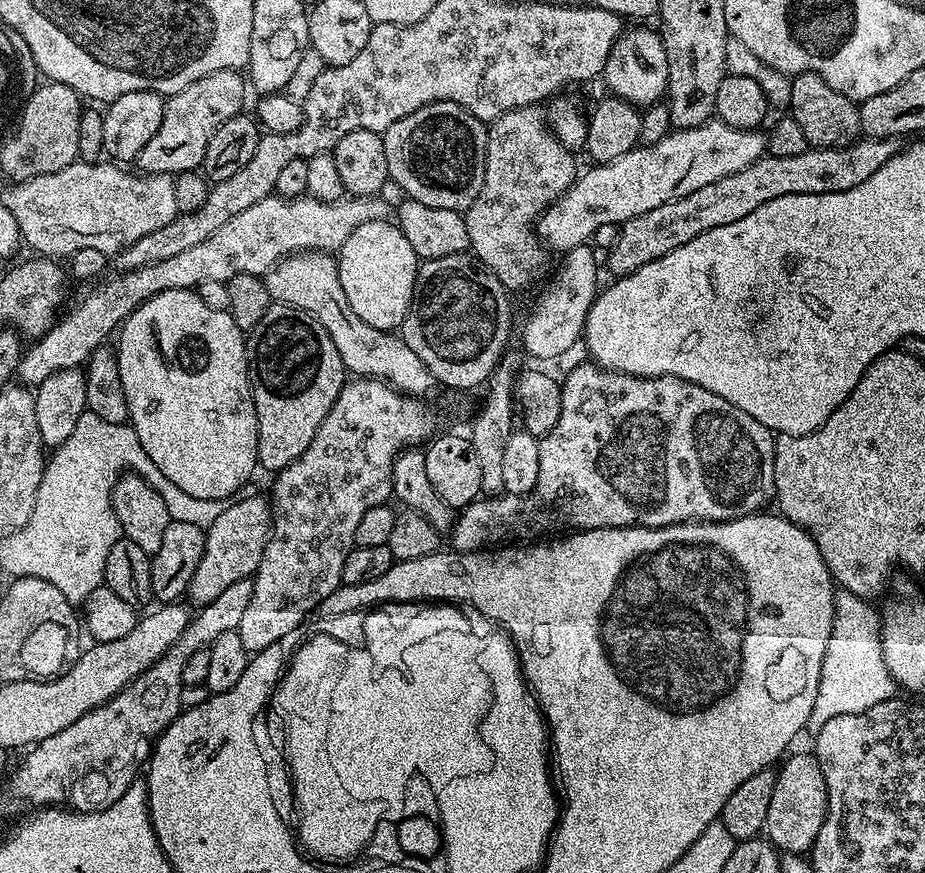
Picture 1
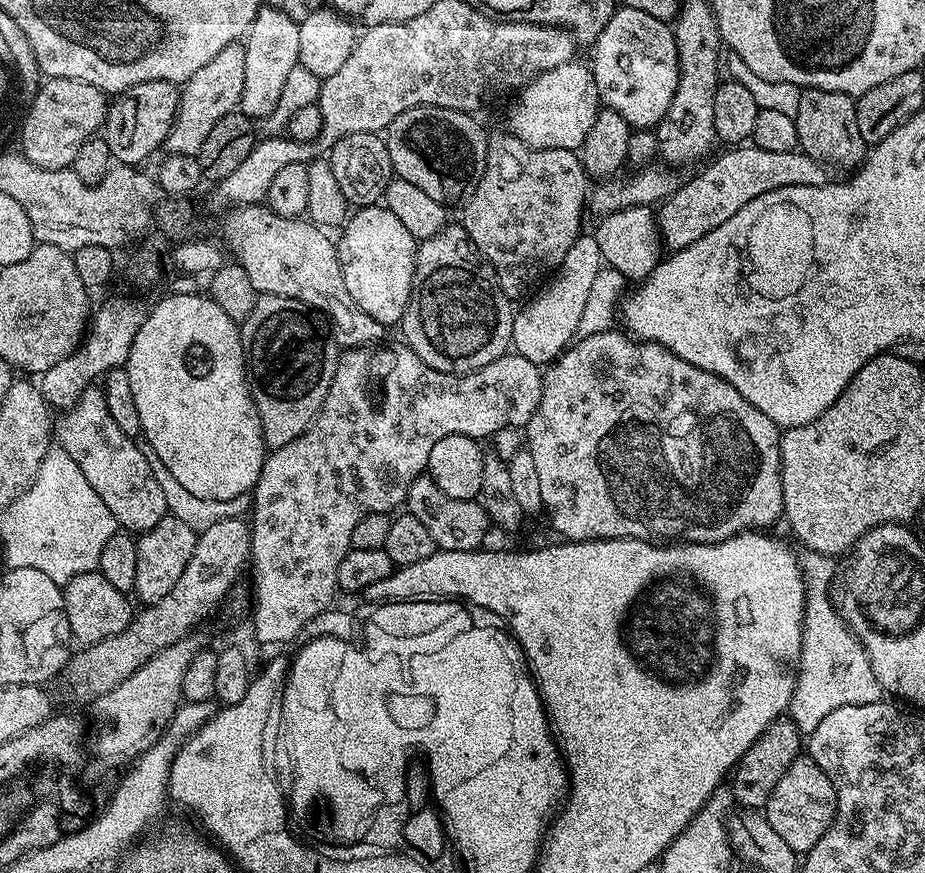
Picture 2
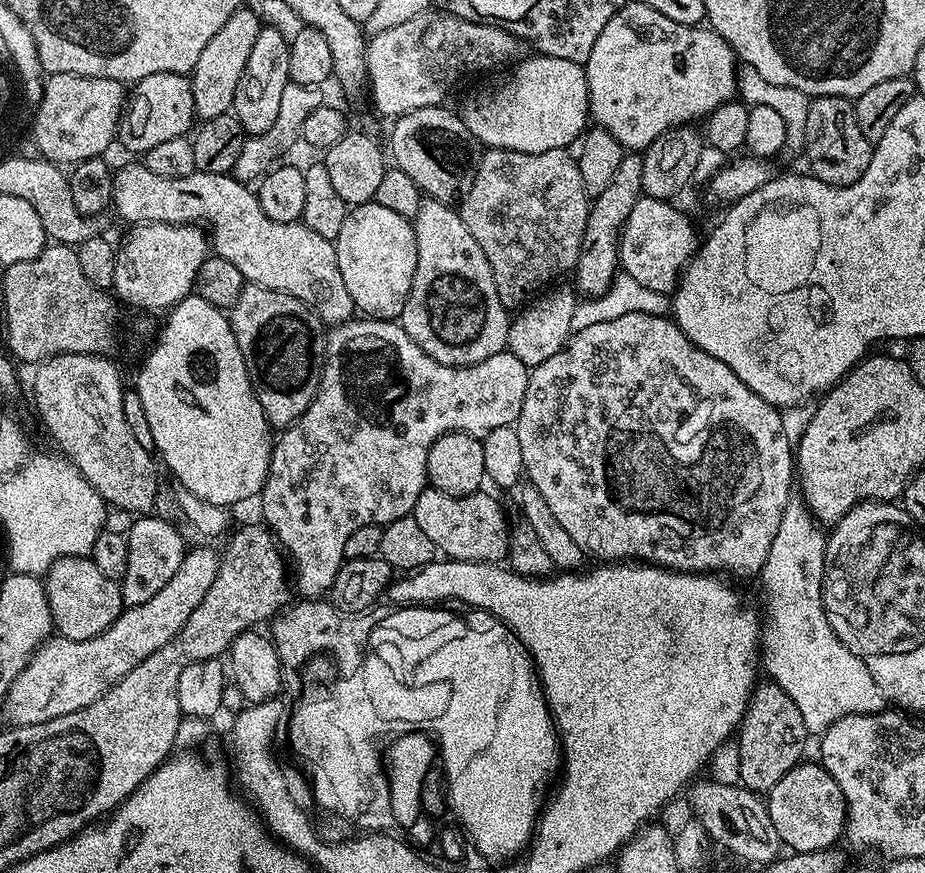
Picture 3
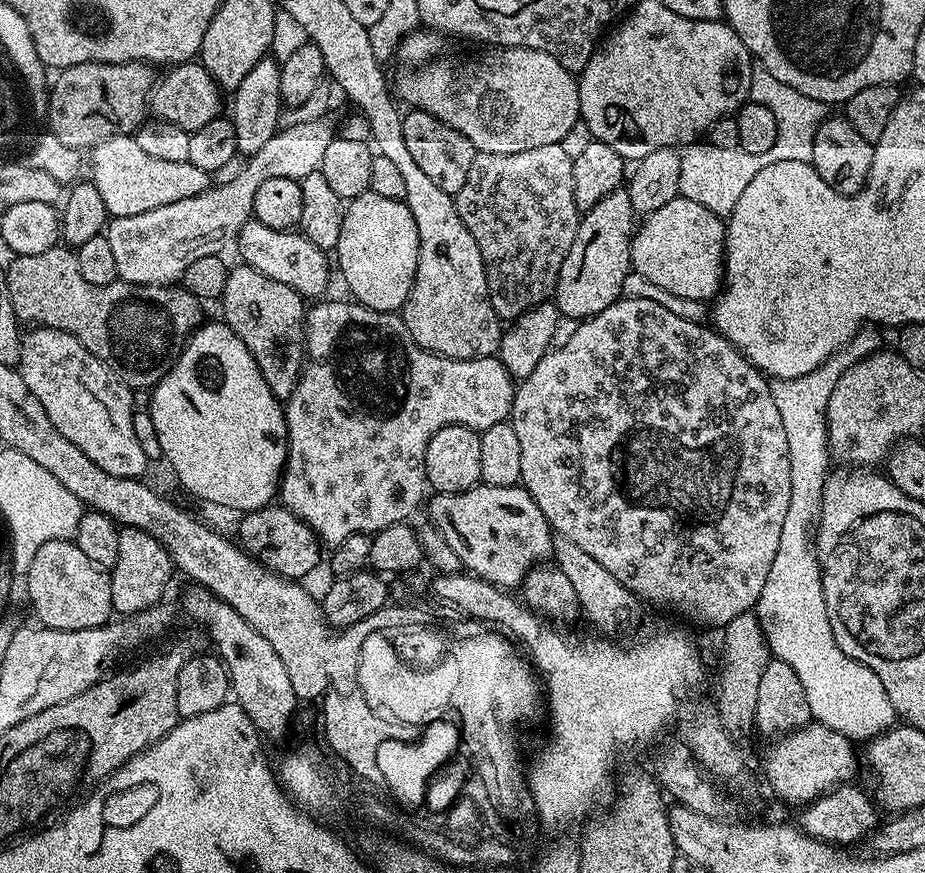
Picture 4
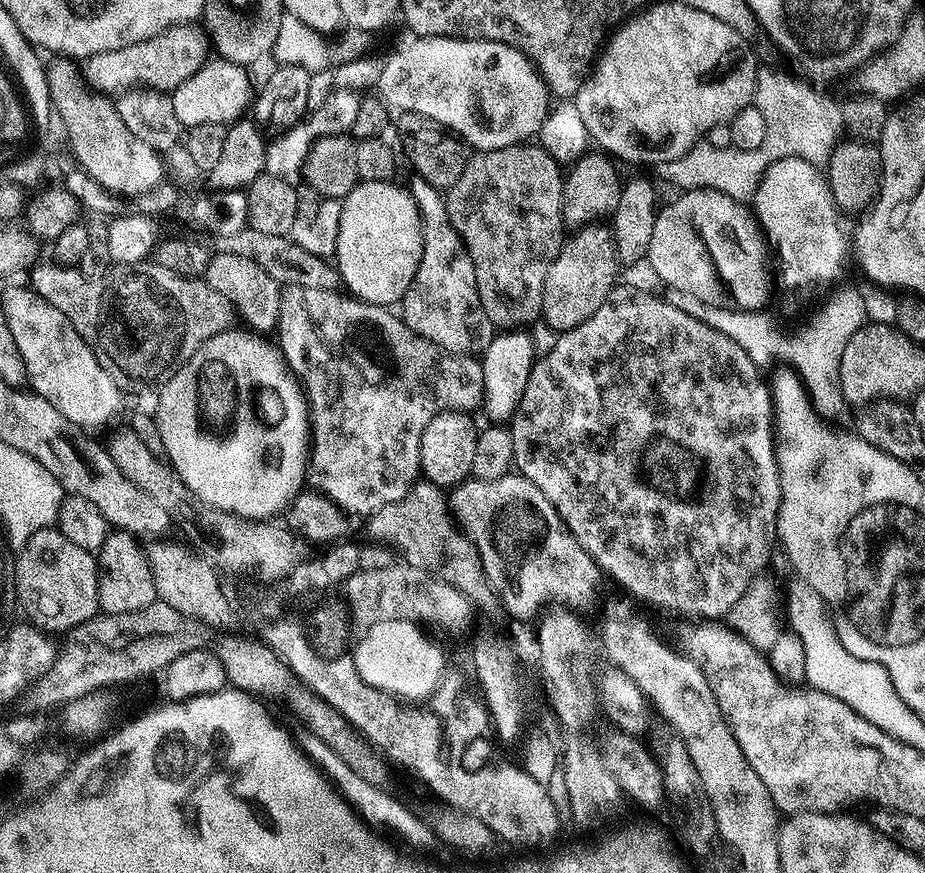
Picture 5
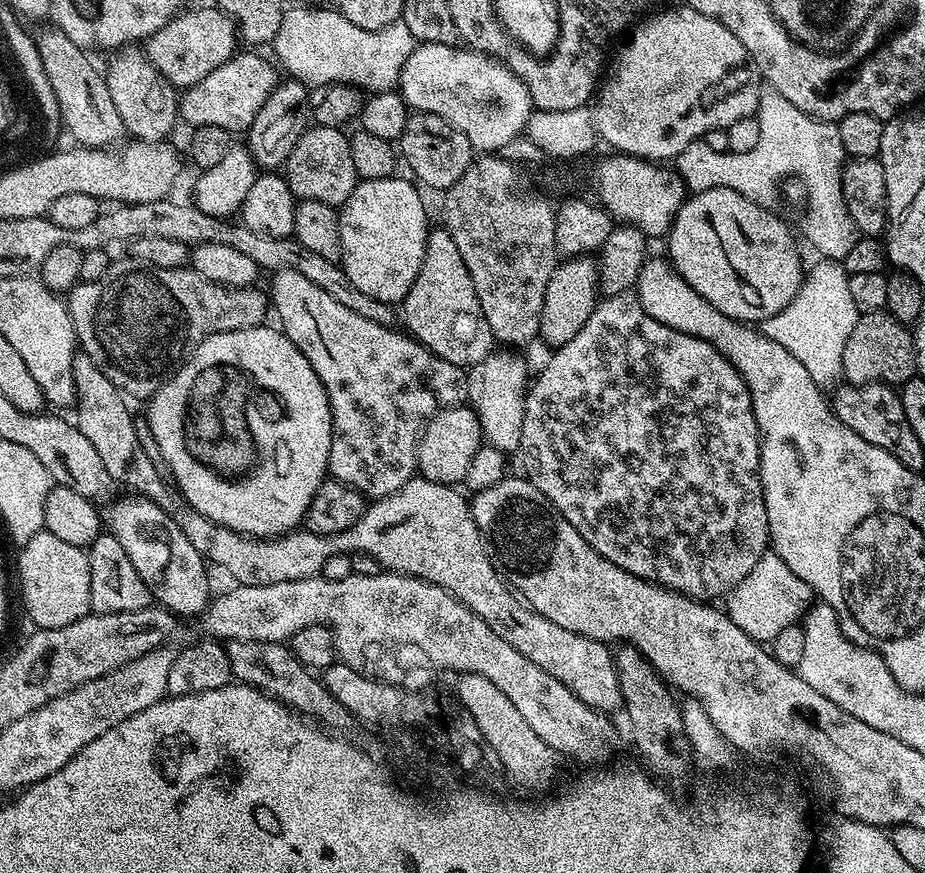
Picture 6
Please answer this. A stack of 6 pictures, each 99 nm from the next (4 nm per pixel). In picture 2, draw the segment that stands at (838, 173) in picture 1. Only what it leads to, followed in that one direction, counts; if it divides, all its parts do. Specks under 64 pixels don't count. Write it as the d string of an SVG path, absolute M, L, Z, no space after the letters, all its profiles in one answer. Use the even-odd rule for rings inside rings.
M732 146L717 158L713 164L705 163L697 176L692 176L689 180L685 179L680 187L663 201L658 208L658 227L660 229L660 239L665 249L677 252L710 234L710 230L715 230L717 226L722 226L746 202L754 202L758 194L770 194L770 190L778 190L782 186L822 186L829 183L830 172L825 165L818 163L814 158L810 158L806 153L799 150L787 152L786 150L762 150L755 146Z

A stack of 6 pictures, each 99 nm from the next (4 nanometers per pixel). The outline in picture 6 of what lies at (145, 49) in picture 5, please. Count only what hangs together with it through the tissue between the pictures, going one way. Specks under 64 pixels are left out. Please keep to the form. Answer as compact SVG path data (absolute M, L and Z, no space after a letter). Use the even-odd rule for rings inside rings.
M219 6L196 8L193 12L187 12L173 16L166 22L166 26L159 28L146 40L150 62L177 90L187 90L202 82L202 78L206 78L210 70L218 70L218 66L222 66L238 52L236 22Z

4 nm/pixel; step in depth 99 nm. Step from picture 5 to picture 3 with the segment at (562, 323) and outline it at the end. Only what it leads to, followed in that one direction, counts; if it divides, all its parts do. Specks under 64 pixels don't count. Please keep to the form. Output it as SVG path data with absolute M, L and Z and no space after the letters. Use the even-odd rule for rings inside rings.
M624 155L622 163L618 165L618 174L614 174L610 186L606 186L606 190L602 190L602 194L598 194L591 201L586 230L580 247L580 256L576 260L574 269L575 291L585 297L602 295L618 273L620 268L620 233L624 231L626 218L630 218L630 210L634 210L634 206L644 195L643 162L643 155Z

